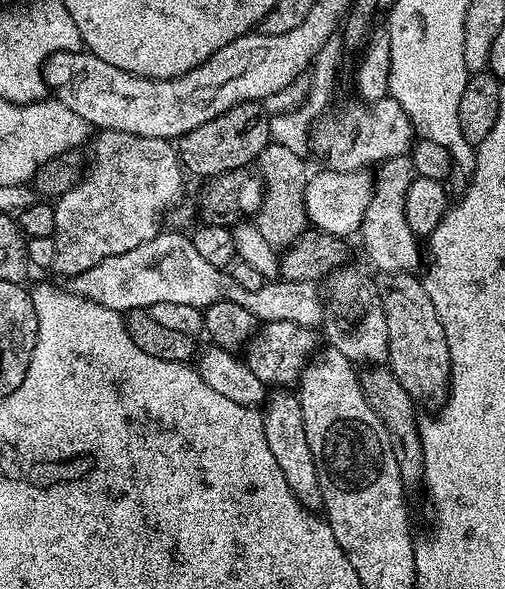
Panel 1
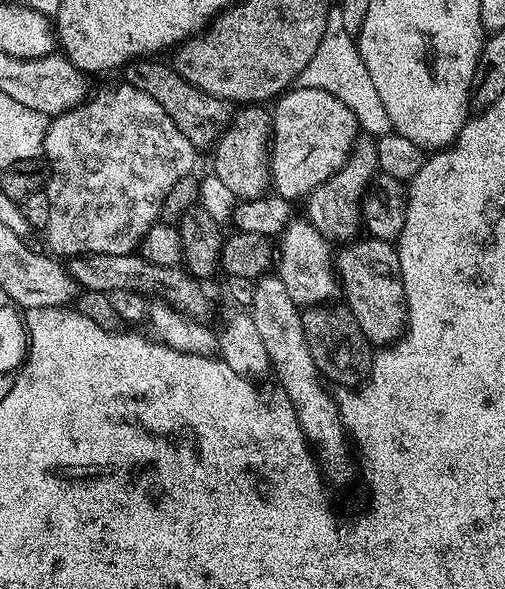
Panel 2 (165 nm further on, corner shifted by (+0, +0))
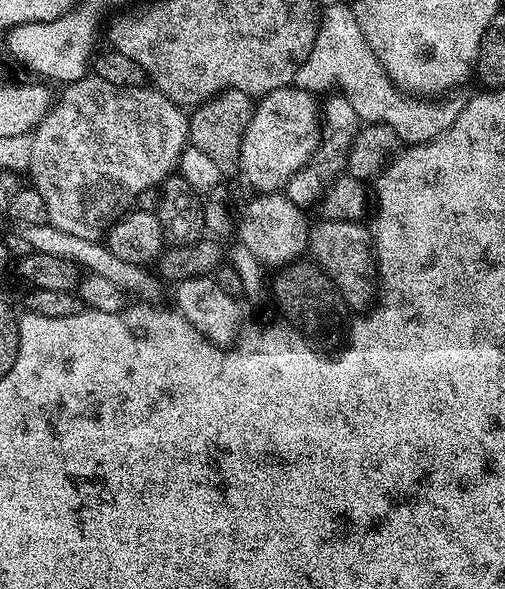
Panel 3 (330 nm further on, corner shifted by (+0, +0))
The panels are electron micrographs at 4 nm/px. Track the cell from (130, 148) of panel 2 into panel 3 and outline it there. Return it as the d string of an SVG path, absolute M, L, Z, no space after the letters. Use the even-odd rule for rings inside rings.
M91 74L69 84L33 133L28 176L45 199L50 224L79 238L99 241L107 233L108 225L135 203L140 191L157 187L177 169L190 138L188 116L152 86L121 89Z

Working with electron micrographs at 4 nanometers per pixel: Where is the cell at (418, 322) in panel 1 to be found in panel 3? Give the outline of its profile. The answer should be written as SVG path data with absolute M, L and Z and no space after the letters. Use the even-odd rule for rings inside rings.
M320 218L317 221L308 230L311 259L331 278L349 309L367 309L378 296L378 265L371 231L355 220Z

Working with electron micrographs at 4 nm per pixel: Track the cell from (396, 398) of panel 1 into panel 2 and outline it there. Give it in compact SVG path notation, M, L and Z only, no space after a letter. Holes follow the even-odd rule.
M313 306L300 313L302 334L306 334L306 346L310 346L310 356L318 366L321 377L333 385L341 384L341 389L352 390L363 385L372 374L373 345L368 343L366 334L358 326L347 307Z

